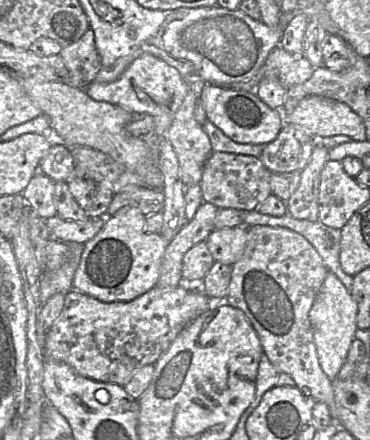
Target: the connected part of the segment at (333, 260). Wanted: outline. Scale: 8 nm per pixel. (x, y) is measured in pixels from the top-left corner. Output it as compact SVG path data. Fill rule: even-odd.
M256 210L243 211L242 220L245 226L282 227L299 233L317 251L326 269L334 273L346 289L351 292L353 277L342 270L339 261L341 229L327 227L318 220L315 222L299 220L287 213L281 217L275 217L261 214Z

